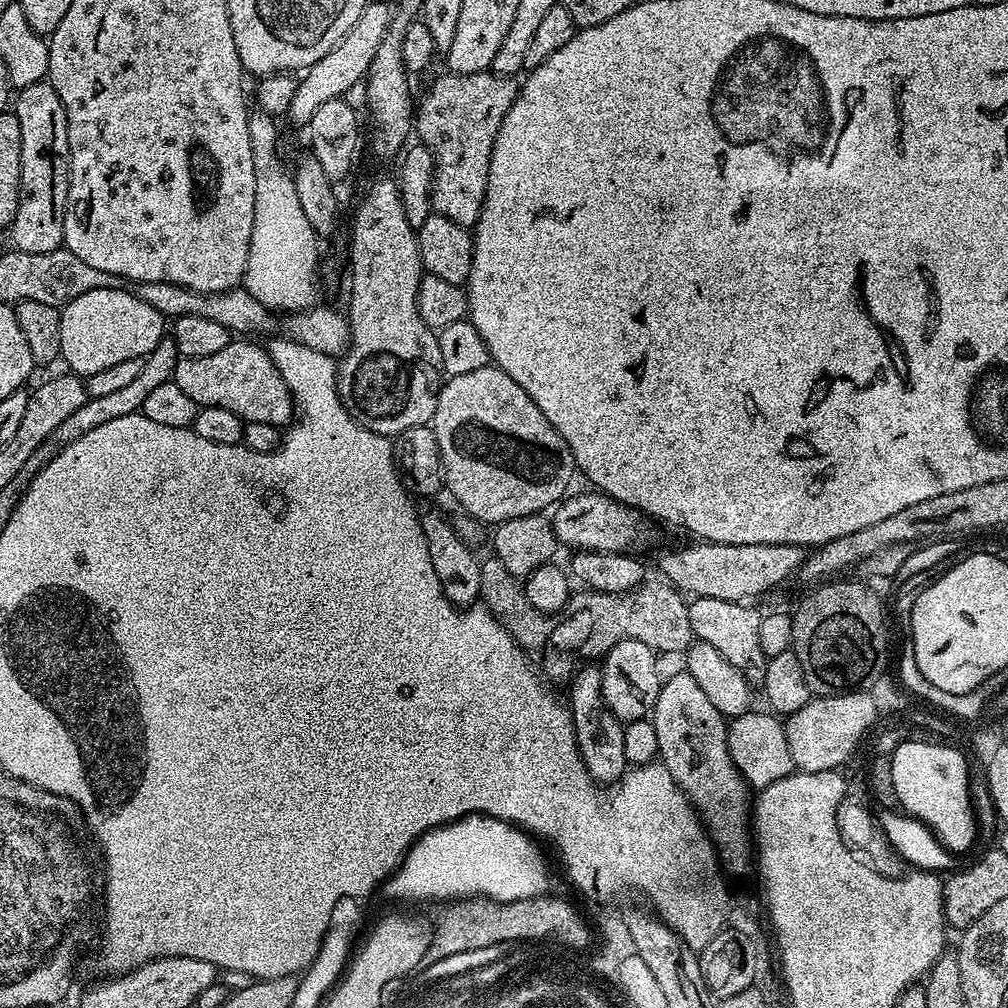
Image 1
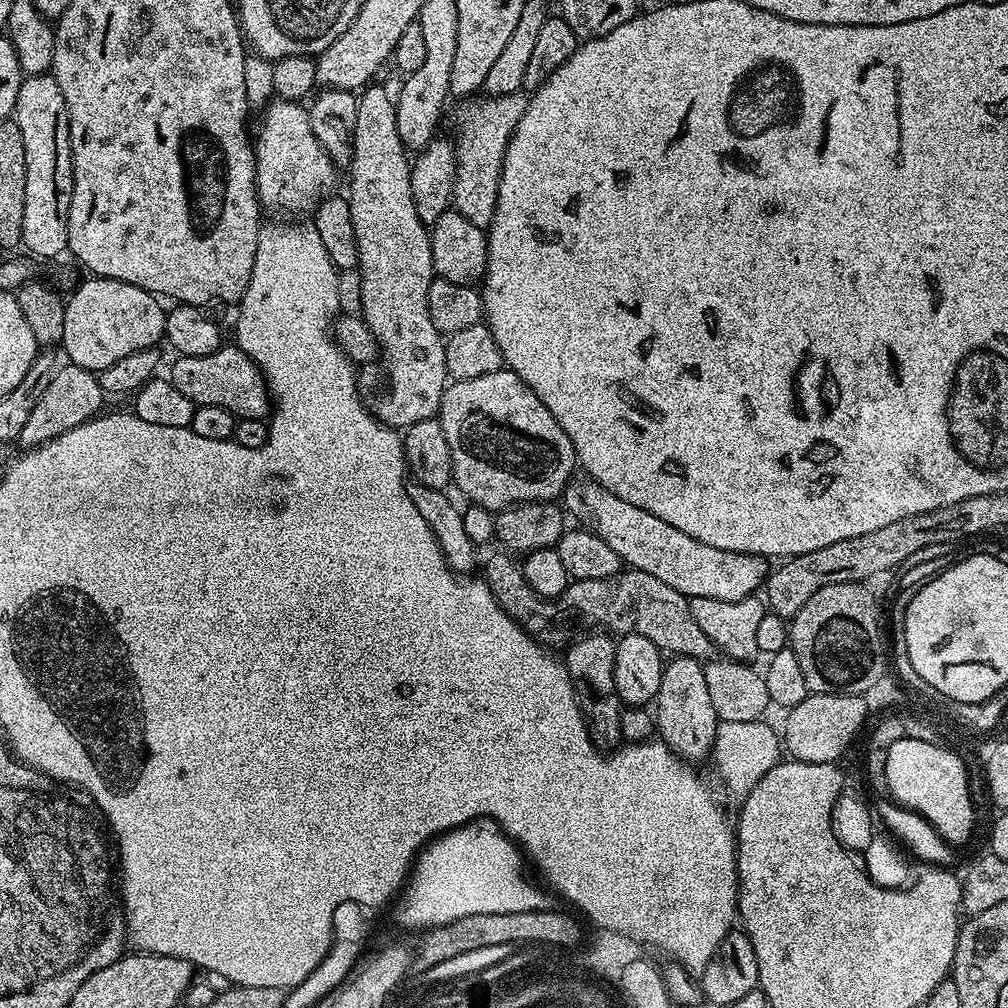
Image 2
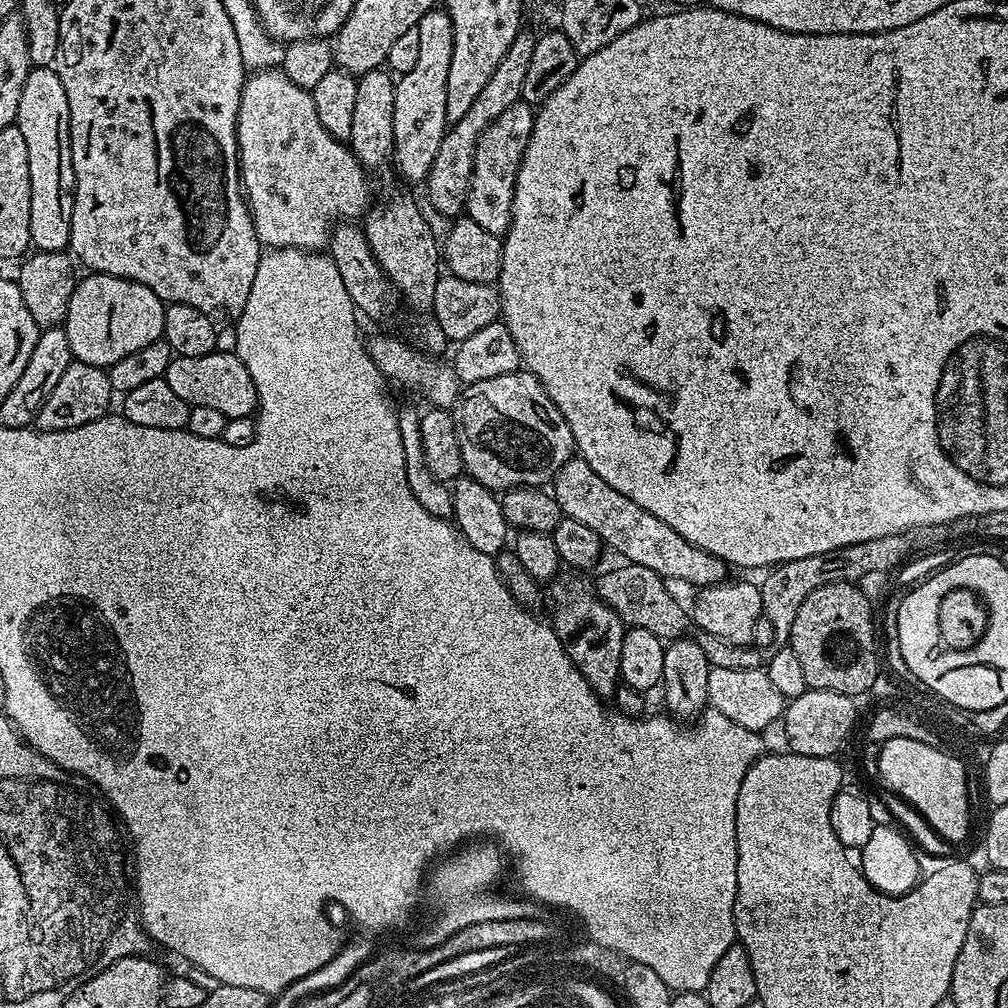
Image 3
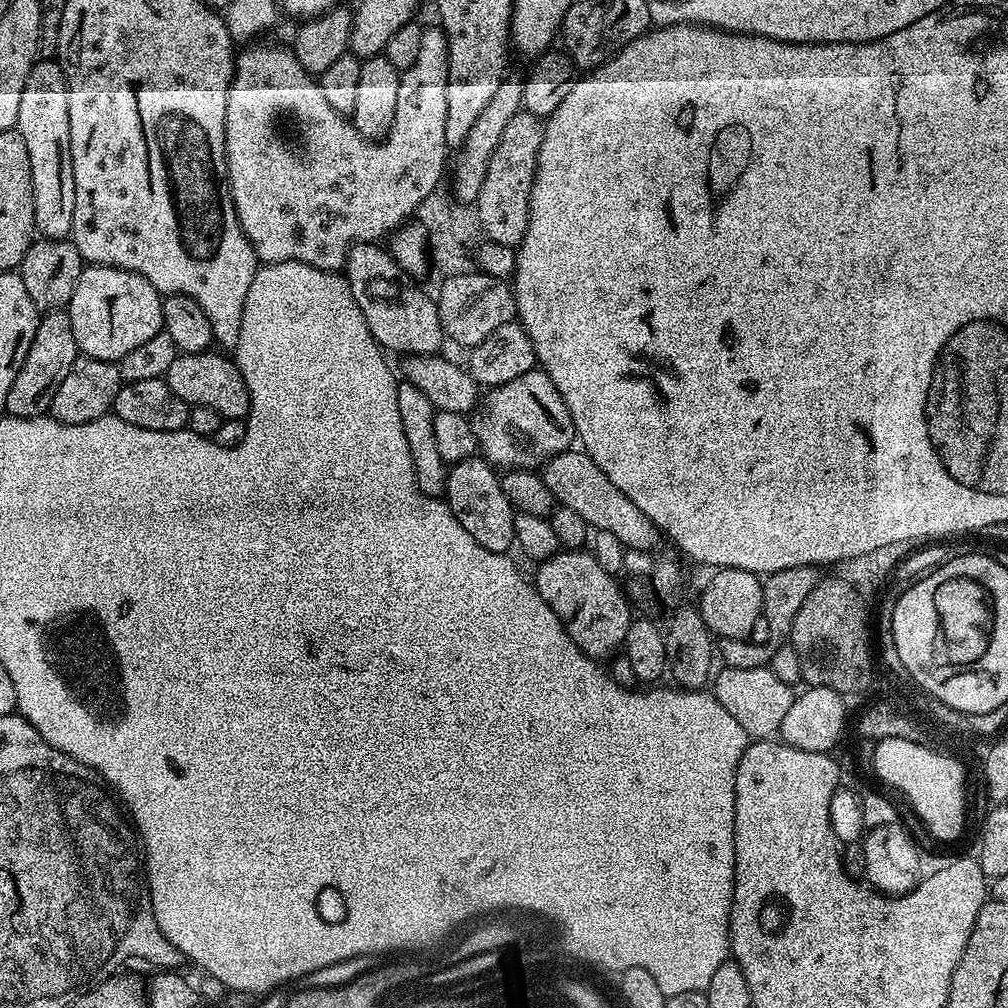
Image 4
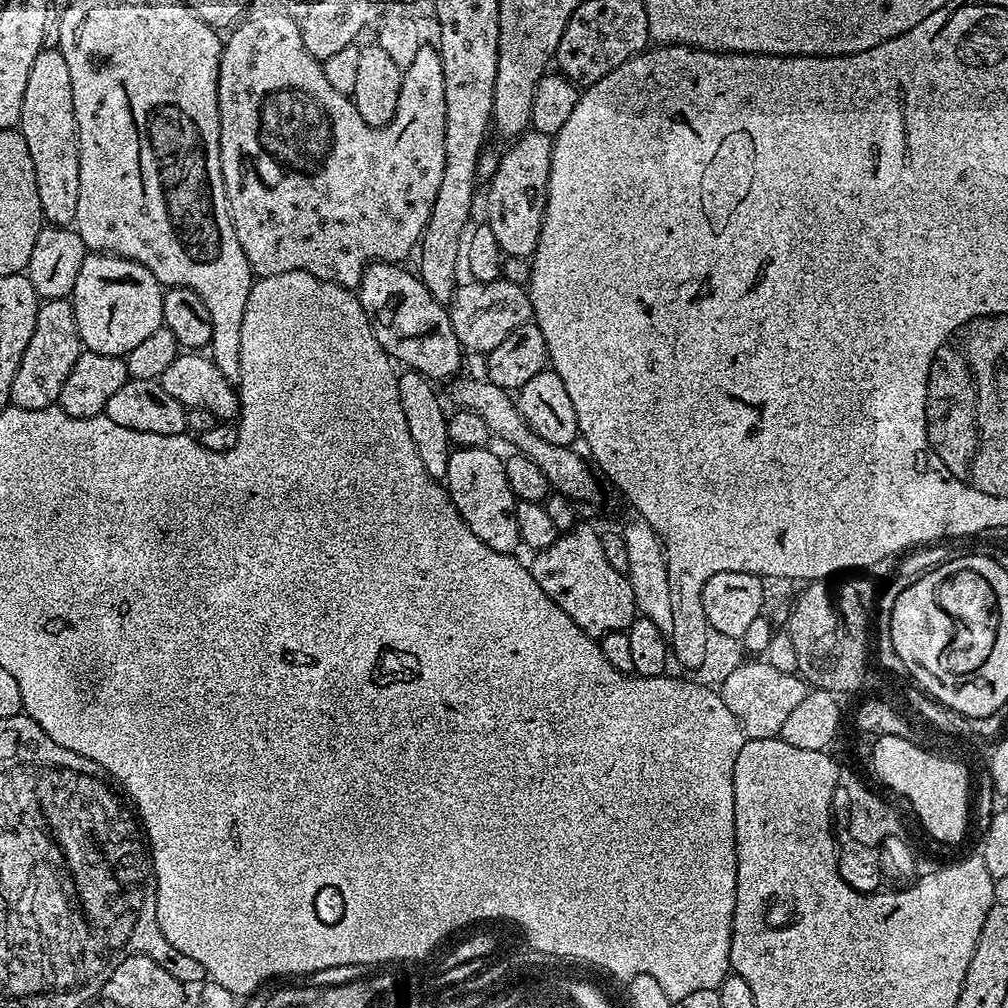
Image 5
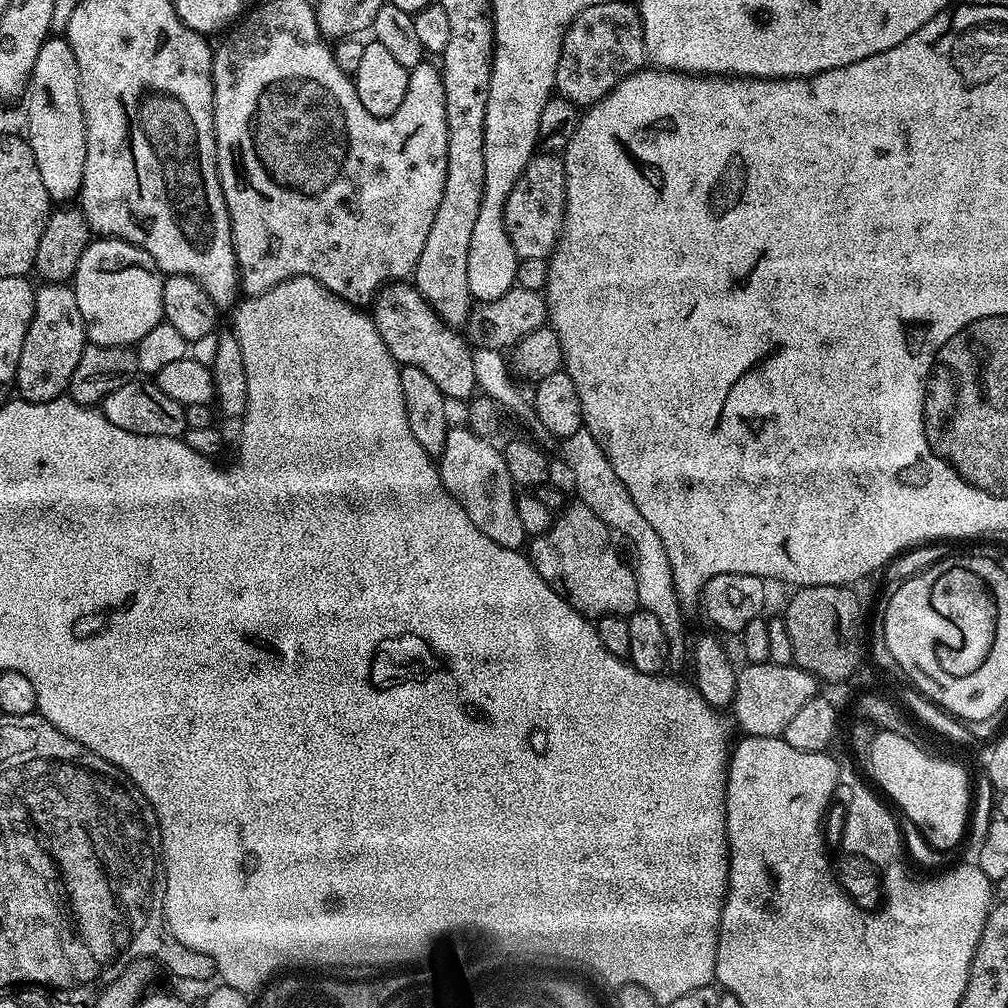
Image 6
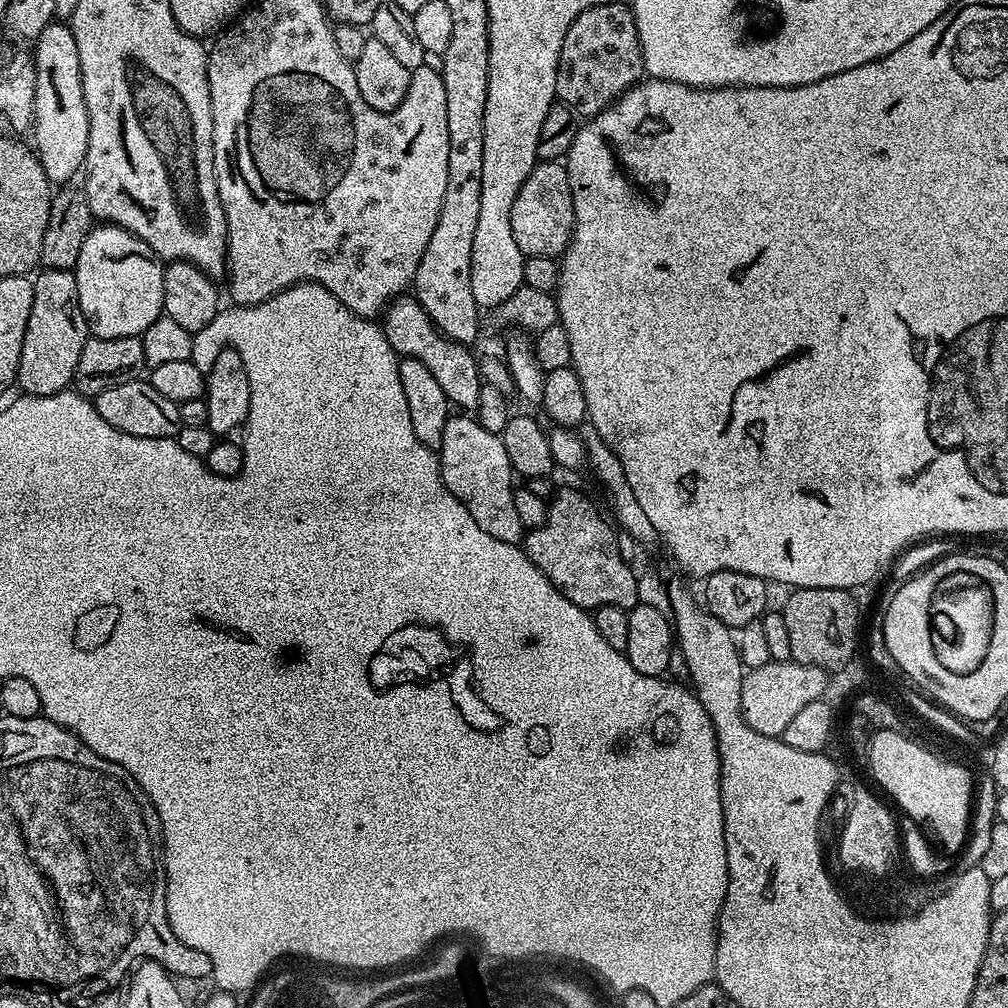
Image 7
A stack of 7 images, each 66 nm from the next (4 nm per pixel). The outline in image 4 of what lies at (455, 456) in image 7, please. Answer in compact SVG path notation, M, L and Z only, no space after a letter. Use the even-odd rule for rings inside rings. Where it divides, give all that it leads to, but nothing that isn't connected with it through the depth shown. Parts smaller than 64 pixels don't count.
M469 458L449 467L446 503L449 510L454 514L454 518L458 518L458 522L462 522L462 526L470 534L470 538L474 538L474 542L478 542L478 546L486 546L486 550L507 553L508 547L511 549L515 545L514 518L516 512L513 509L512 502L506 498L506 494L502 490L497 469L493 468L487 460Z

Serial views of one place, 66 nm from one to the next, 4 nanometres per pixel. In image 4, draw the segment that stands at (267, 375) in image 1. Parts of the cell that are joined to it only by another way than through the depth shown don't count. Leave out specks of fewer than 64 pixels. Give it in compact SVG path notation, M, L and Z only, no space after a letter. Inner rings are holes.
M216 350L176 355L166 377L168 385L174 394L178 394L178 398L190 406L210 406L210 410L218 410L218 414L225 420L244 420L252 407L249 381L229 357L228 361L219 354L224 355Z

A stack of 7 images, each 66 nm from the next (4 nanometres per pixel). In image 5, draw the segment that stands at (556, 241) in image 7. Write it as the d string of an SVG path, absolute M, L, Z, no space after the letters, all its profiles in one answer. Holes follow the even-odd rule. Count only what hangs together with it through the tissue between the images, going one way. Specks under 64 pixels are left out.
M525 131L515 137L512 144L500 157L498 170L492 175L488 188L488 220L486 227L498 238L498 246L504 256L531 257L538 246L538 238L544 221L544 207L548 201L548 179L550 178L550 158L553 137L541 132Z

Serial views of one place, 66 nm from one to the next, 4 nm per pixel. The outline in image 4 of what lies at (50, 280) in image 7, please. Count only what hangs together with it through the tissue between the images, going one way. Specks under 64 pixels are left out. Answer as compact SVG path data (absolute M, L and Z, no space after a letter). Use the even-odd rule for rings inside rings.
M45 311L36 321L34 342L30 342L26 362L22 362L22 370L18 370L18 378L14 378L14 386L10 386L10 394L6 397L7 415L18 418L45 415L52 407L54 394L58 394L58 386L62 386L66 374L70 374L70 366L74 366L77 359L74 326L70 326L67 311Z

